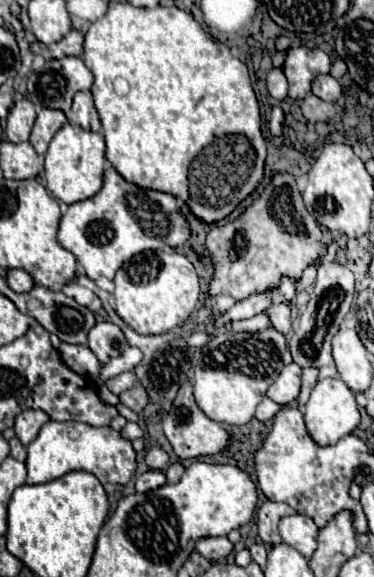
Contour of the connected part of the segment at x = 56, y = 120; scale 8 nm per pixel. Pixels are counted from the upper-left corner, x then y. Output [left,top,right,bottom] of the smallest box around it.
[29,108,67,158]

